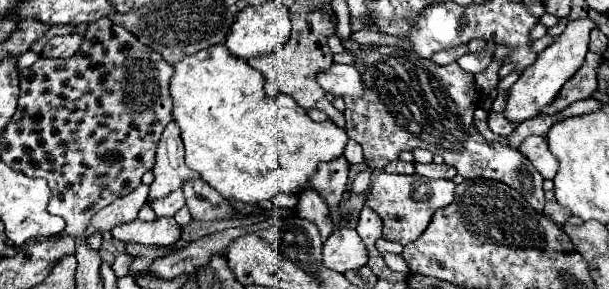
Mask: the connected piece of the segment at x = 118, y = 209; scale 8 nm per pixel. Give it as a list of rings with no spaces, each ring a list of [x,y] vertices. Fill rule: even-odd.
[[[139,184],[139,188],[135,188],[135,192],[121,196],[119,200],[115,200],[113,204],[109,204],[101,212],[97,212],[87,228],[87,234],[91,236],[93,232],[107,232],[119,224],[127,224],[127,222],[135,220],[139,208],[147,202],[147,196],[149,196],[149,186]]]

